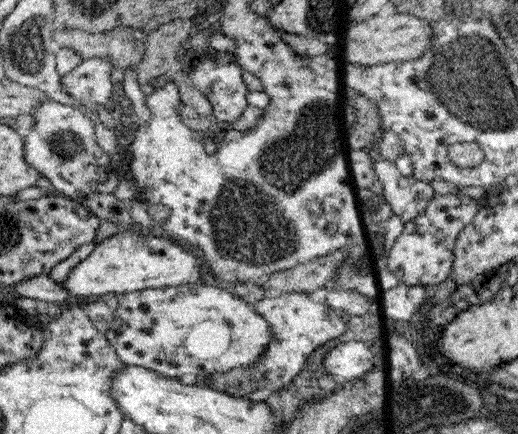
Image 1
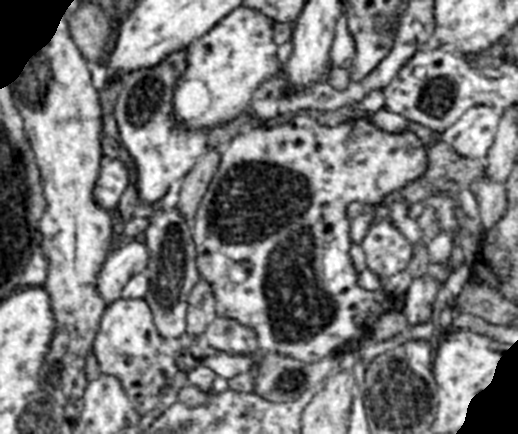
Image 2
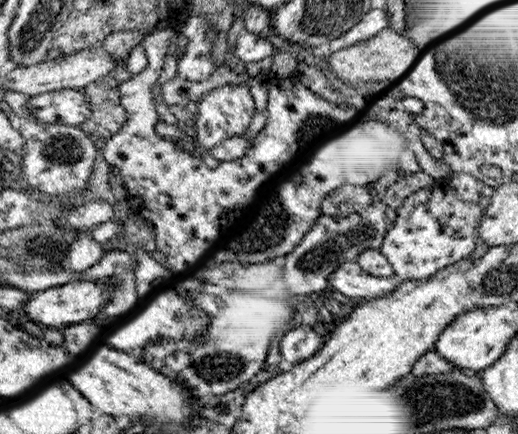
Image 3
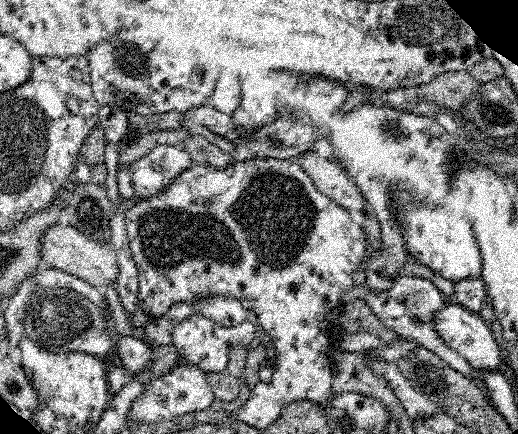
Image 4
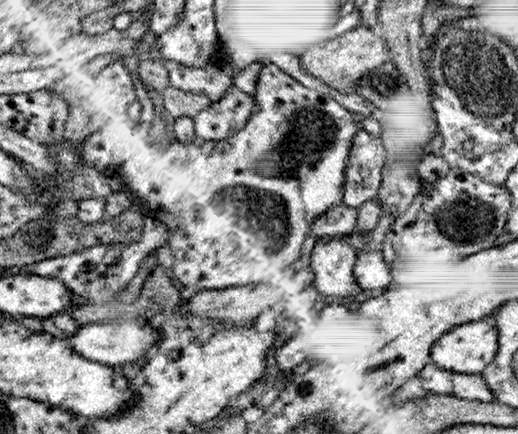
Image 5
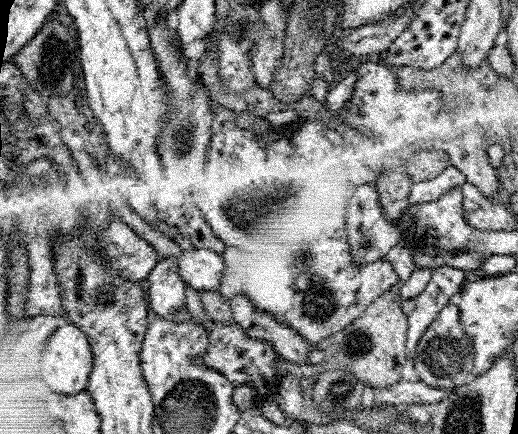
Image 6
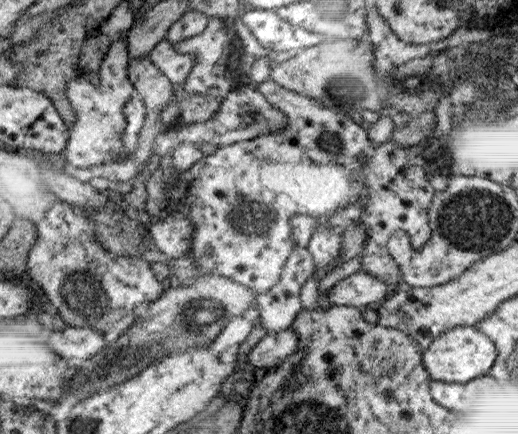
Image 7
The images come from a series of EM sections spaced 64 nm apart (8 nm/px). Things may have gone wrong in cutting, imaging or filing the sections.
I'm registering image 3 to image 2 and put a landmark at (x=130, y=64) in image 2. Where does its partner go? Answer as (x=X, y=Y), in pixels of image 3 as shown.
(x=202, y=400)

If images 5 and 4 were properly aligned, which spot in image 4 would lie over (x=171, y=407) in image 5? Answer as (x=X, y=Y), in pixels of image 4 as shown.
(x=452, y=157)

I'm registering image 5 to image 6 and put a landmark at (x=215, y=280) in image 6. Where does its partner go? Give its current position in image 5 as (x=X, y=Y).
(x=332, y=238)

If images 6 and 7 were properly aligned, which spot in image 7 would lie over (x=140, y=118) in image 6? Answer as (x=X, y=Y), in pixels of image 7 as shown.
(x=204, y=356)

